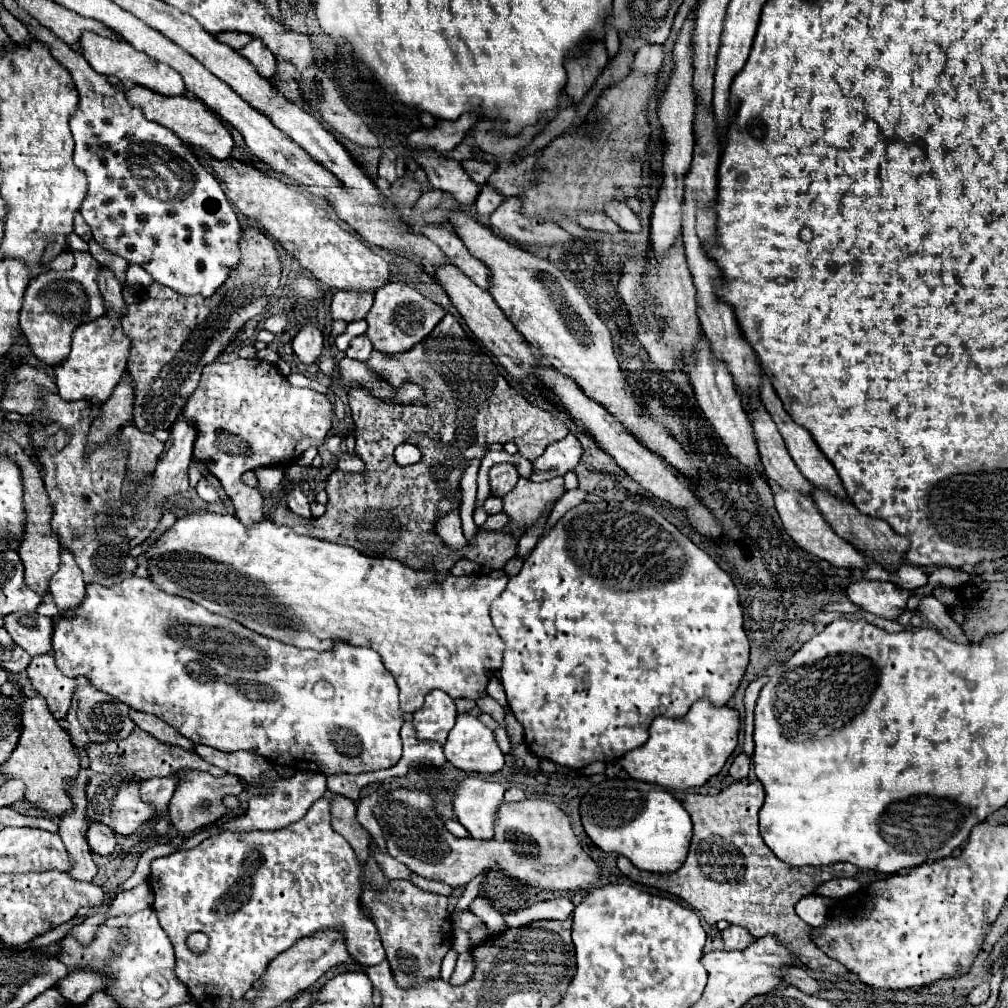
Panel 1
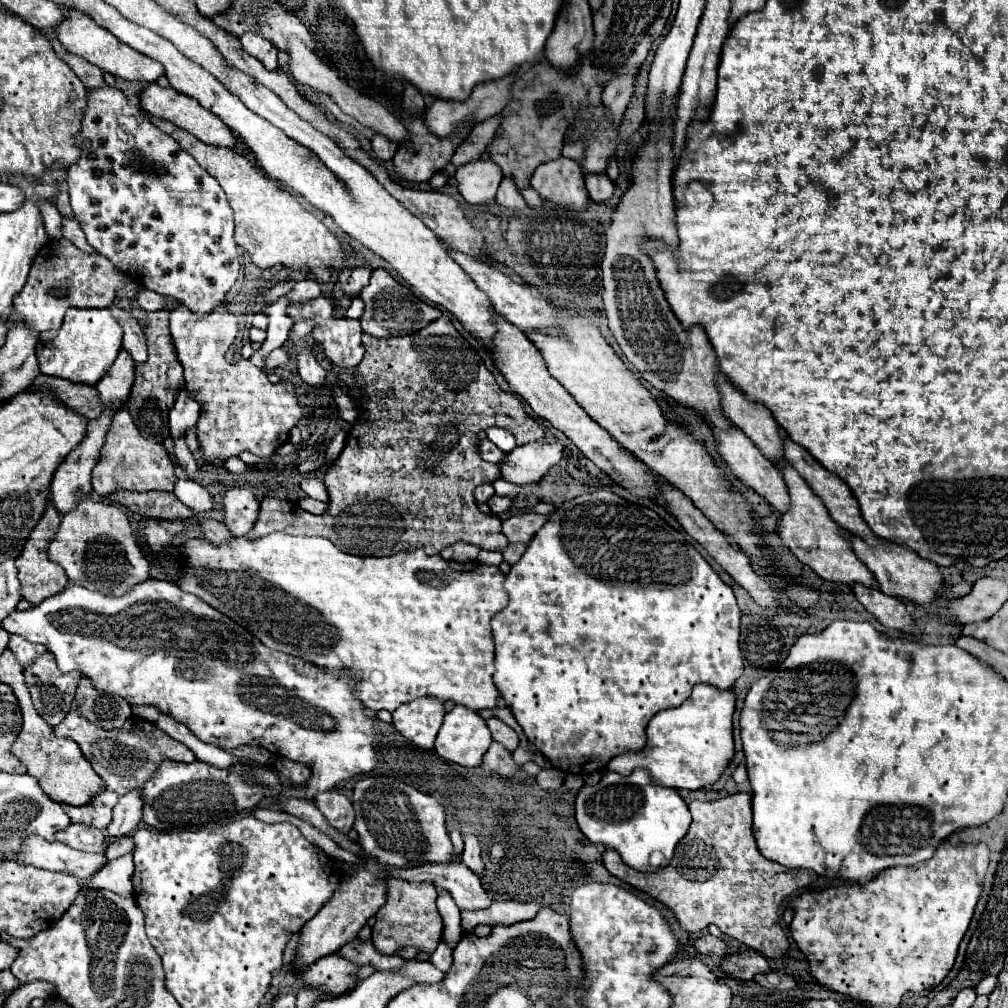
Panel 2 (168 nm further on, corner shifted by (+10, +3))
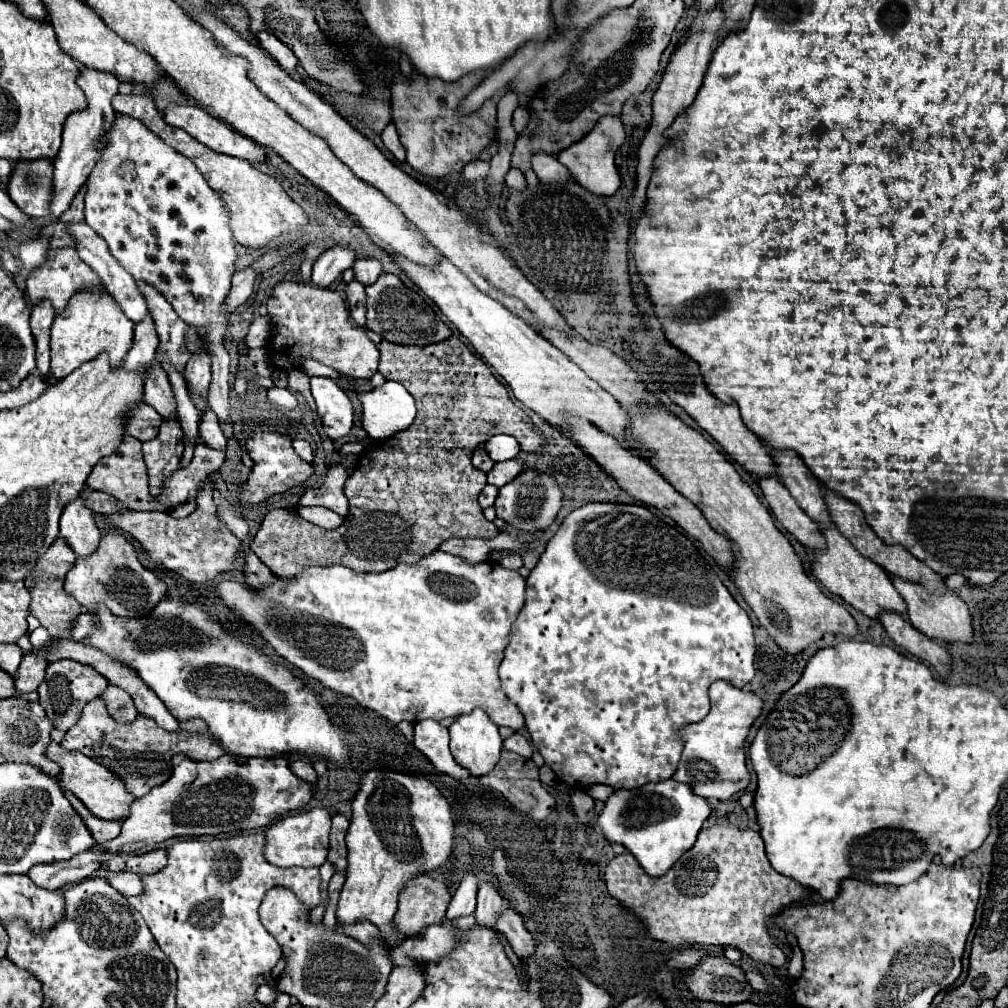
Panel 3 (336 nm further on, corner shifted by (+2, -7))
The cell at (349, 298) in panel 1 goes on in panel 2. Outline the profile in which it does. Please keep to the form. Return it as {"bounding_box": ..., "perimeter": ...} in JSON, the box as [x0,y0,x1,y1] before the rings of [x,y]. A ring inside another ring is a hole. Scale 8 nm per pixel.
{"bounding_box":[339,265,371,299],"perimeter":[[[365,265],[363,267],[347,267],[339,273],[341,291],[353,299],[369,285],[369,277],[371,277],[371,269]]]}

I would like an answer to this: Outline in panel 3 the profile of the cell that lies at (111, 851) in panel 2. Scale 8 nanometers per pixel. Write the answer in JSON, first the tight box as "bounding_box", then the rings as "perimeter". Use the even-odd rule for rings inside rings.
{"bounding_box":[127,849,167,875],"perimeter":[[[157,849],[149,851],[145,855],[129,855],[127,857],[127,871],[137,875],[153,875],[155,871],[161,871],[167,865],[167,851]]]}

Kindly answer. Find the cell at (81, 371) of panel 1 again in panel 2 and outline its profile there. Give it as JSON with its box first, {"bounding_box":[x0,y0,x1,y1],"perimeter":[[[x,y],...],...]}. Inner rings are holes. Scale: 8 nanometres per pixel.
{"bounding_box":[39,309,123,385],"perimeter":[[[71,309],[65,313],[65,321],[59,331],[47,331],[39,337],[39,367],[43,373],[69,379],[71,383],[95,385],[119,355],[121,339],[123,329],[119,329],[119,323],[107,309]]]}

